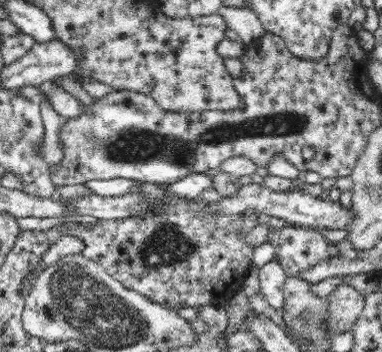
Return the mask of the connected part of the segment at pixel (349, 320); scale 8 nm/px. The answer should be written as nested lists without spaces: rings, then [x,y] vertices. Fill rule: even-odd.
[[[343,284],[335,287],[327,299],[326,330],[334,333],[352,330],[364,308],[365,297],[361,292],[352,285]]]

